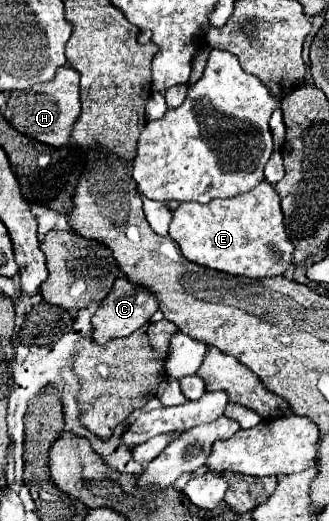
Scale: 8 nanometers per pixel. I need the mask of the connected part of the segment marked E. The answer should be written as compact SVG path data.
M266 180L242 196L226 200L218 198L208 204L182 202L174 210L170 236L178 242L188 260L232 276L262 280L270 276L284 276L284 272L292 266L294 244L284 228L280 198L274 186Z

